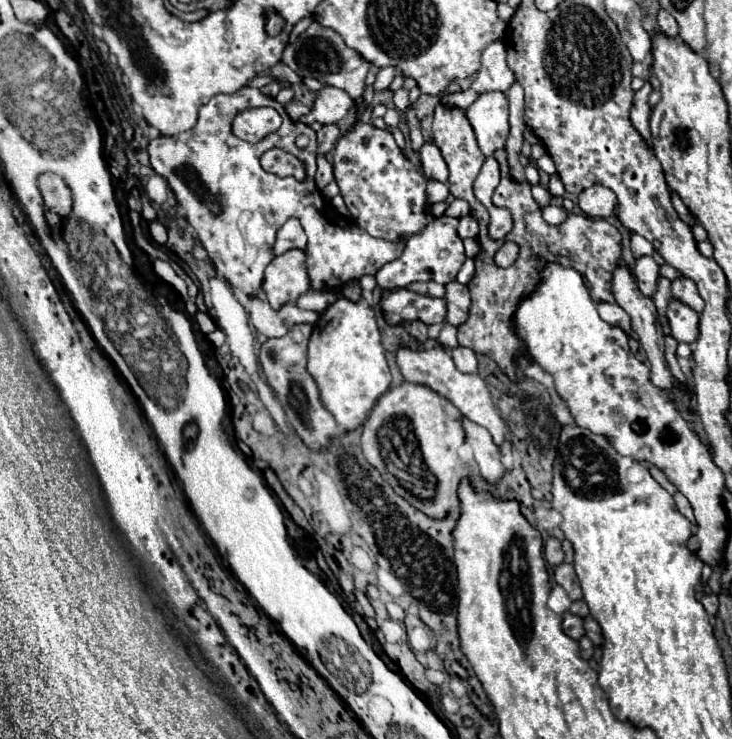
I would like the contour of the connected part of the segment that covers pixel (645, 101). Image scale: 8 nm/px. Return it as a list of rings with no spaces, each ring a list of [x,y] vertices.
[[[645,83],[633,99],[633,107],[631,107],[631,123],[633,127],[639,131],[639,135],[645,139],[645,143],[649,147],[653,147],[651,143],[651,133],[649,133],[649,117],[651,117],[651,107],[649,107],[649,93],[651,93],[651,85]]]

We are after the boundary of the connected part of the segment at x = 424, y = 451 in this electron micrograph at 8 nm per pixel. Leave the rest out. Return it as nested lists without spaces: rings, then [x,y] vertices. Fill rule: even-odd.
[[[405,381],[399,387],[389,389],[385,395],[379,397],[377,405],[373,407],[369,419],[363,425],[363,453],[365,459],[387,479],[391,475],[387,475],[387,461],[383,457],[383,445],[379,439],[379,431],[381,427],[405,427],[405,431],[415,431],[421,455],[423,455],[423,463],[429,467],[429,471],[437,477],[437,489],[435,495],[427,501],[421,501],[421,505],[417,505],[425,515],[441,519],[447,515],[449,507],[451,507],[451,491],[453,485],[457,483],[457,467],[459,467],[459,459],[457,459],[457,449],[463,443],[463,427],[461,427],[461,411],[451,403],[445,401],[445,397],[441,397],[439,393],[433,393],[433,389],[429,389],[427,385],[417,385],[417,383],[409,383]]]

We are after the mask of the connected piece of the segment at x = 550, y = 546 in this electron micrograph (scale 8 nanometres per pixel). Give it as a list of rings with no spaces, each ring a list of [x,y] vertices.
[[[551,537],[551,539],[545,543],[543,553],[545,553],[545,561],[547,561],[549,565],[553,565],[553,567],[555,567],[555,565],[561,565],[563,559],[565,559],[565,553],[563,553],[563,549],[561,549],[561,541],[555,539],[555,537]]]

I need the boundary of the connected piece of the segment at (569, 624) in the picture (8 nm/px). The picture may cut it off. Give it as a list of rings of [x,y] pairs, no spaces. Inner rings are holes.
[[[563,613],[563,629],[569,637],[573,639],[581,639],[585,635],[585,629],[583,629],[583,619],[579,615],[573,615],[573,613]]]

